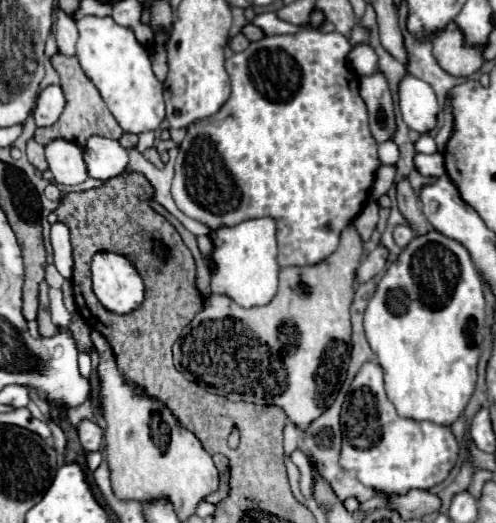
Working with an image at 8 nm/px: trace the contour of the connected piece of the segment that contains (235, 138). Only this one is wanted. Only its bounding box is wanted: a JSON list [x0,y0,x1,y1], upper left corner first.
[173,27,379,267]

